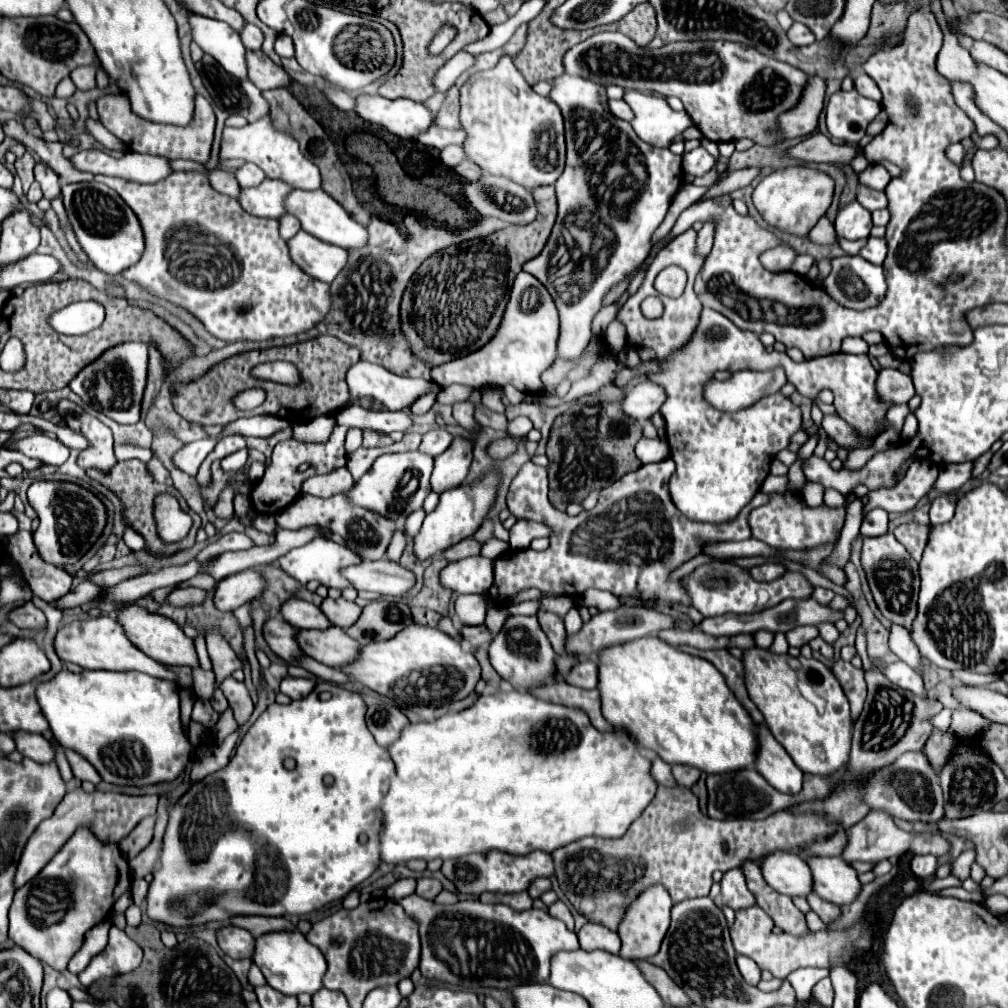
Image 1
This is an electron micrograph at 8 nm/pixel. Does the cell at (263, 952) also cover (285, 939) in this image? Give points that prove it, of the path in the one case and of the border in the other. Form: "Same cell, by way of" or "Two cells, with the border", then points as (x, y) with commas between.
Same cell, by way of (277, 954)

